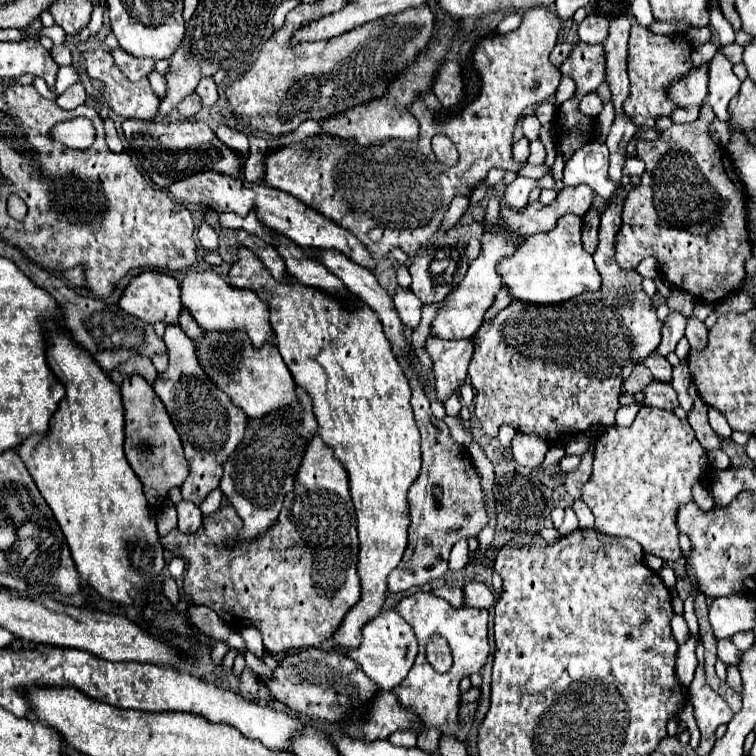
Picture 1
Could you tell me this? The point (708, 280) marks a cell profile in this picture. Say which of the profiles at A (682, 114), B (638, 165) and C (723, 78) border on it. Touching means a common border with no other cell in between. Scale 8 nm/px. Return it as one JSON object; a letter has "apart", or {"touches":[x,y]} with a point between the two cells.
{"A":{"touches":[690,121]},"B":{"touches":[644,165]},"C":{"touches":[711,108]}}

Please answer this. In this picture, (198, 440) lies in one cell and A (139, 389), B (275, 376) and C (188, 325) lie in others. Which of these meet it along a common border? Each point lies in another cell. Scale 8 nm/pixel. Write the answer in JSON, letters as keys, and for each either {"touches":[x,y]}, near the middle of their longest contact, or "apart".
{"A":{"touches":[176,431]},"B":{"touches":[214,383]},"C":{"touches":[184,332]}}

